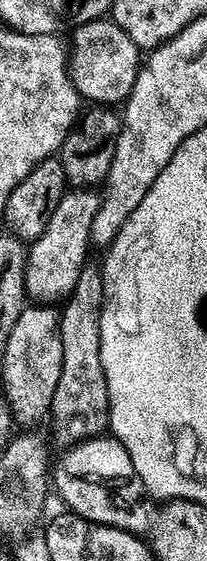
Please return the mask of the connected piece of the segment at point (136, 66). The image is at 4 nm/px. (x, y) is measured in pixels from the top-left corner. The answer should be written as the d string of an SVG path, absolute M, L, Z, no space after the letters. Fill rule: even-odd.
M108 17L96 18L72 31L72 44L67 50L69 78L82 99L93 104L121 104L133 90L133 77L141 69L142 51L119 28L119 24ZM117 102L117 103L113 103Z

